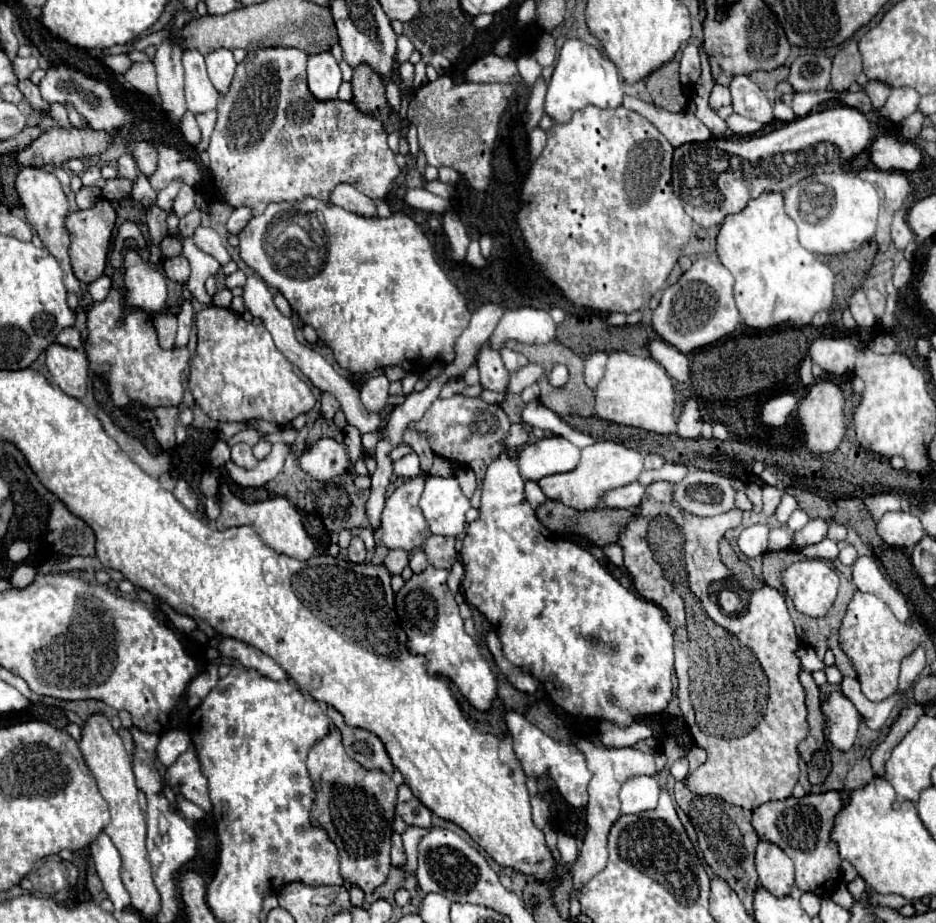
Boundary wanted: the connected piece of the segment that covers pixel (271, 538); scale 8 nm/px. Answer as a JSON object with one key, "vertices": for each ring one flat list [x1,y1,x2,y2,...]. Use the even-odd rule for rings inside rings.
{"vertices":[[221,483,219,499,221,499,221,515,217,519,217,529,219,531,231,529,231,527,239,527,239,525,249,525,277,553,289,555,289,557,299,559,299,561,307,561,307,559,315,555,316,546,308,533,305,533,302,515,297,513,295,507,291,507,291,503,285,497,273,497,273,499,267,499,267,501,259,501,259,503,247,505,243,501,235,499,235,495,229,491,229,487,225,483]]}

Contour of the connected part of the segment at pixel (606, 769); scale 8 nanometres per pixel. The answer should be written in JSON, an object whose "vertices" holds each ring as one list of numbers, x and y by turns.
{"vertices":[[591,737,579,739,577,749,587,759,587,767,591,769,593,777,589,783,589,805,587,805,587,831,585,831,585,841,581,855,573,867,573,885,579,891,591,877,595,877,607,863,607,837,611,831,611,825,619,819,619,789,621,785,633,777,633,775,655,775,655,757,653,753,643,753,633,747,623,747,623,749,605,749,599,747]]}

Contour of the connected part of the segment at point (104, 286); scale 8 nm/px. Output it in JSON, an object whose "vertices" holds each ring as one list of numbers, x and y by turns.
{"vertices":[[107,275,99,277,97,281,93,281,93,283,89,285,89,293,91,293,93,301,97,301,97,303,107,299,107,295,109,295,109,289,111,289,111,277,107,277]]}

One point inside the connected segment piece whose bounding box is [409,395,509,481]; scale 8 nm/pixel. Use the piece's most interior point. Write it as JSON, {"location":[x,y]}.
{"location":[450,424]}

